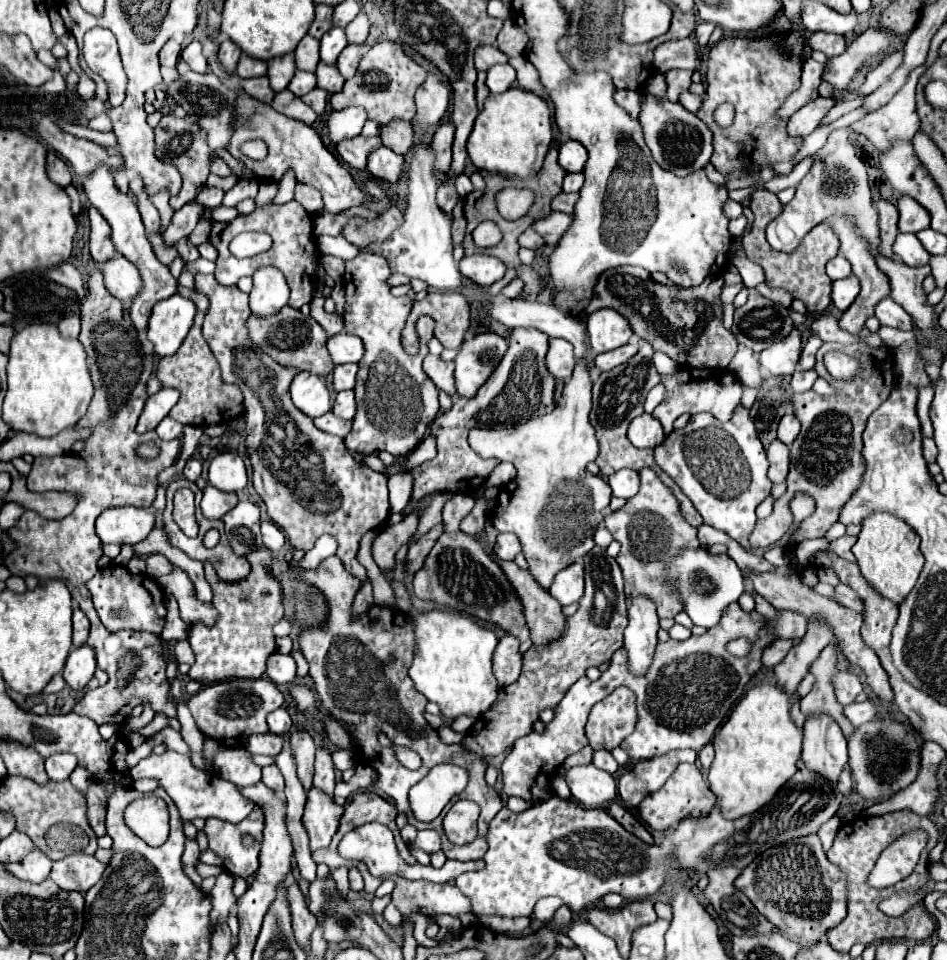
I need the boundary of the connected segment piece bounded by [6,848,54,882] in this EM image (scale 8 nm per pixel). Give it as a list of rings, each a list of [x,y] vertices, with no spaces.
[[[34,848],[20,864],[12,864],[6,866],[14,876],[18,876],[20,880],[28,880],[28,882],[42,882],[48,878],[50,870],[52,870],[54,860],[44,854],[42,850]]]

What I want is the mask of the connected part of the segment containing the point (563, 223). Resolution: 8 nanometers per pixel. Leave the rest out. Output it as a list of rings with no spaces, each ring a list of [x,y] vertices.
[[[552,212],[546,220],[534,222],[534,230],[544,236],[546,244],[556,246],[560,238],[566,234],[566,230],[570,228],[570,224],[572,224],[572,216],[562,214],[562,212]]]

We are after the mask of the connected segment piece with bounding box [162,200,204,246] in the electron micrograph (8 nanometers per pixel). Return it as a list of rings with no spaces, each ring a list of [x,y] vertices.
[[[194,200],[194,202],[188,202],[186,206],[182,206],[178,212],[174,212],[174,218],[172,218],[170,226],[162,234],[166,246],[172,246],[180,238],[188,236],[194,230],[194,226],[198,224],[198,220],[202,216],[202,210],[204,210],[204,206],[198,200]]]

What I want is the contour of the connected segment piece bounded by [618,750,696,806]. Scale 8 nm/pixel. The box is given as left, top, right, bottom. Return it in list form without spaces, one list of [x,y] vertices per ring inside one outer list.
[[[676,750],[668,752],[658,758],[650,758],[644,762],[638,762],[634,770],[626,772],[620,782],[618,782],[618,792],[620,798],[624,800],[626,806],[638,806],[646,794],[656,790],[656,786],[662,786],[672,770],[676,770],[678,764],[682,762],[696,762],[696,752],[694,750]]]

